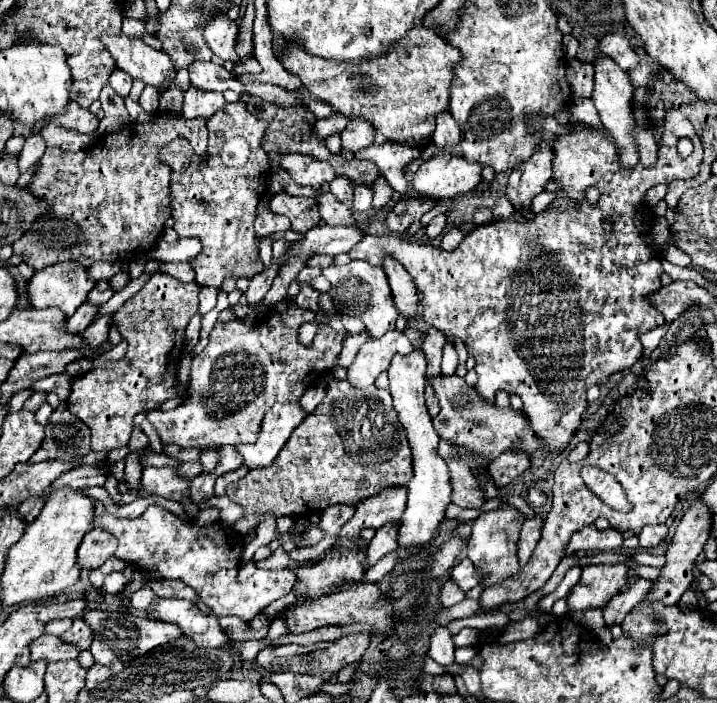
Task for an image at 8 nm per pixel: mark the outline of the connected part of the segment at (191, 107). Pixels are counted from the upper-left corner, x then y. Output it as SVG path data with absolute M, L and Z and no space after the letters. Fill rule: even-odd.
M189 88L185 92L183 102L183 116L187 118L209 118L225 104L221 92L195 92Z

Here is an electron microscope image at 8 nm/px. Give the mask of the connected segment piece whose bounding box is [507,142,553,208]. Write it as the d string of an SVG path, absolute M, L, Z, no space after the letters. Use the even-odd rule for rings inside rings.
M541 142L533 156L513 168L509 174L509 184L507 184L507 196L513 202L515 208L527 206L531 208L531 200L535 194L543 192L545 184L551 178L551 144Z

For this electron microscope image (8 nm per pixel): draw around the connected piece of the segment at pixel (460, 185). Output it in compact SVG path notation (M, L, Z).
M439 152L419 166L411 188L431 198L453 198L471 192L481 182L483 166L467 162L463 156Z

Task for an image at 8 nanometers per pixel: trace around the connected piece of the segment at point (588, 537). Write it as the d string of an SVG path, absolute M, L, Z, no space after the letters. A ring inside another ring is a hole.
M593 524L585 526L581 532L577 532L569 544L567 544L567 554L575 554L577 550L617 550L623 544L623 534L617 528L607 528L607 530L597 530Z

